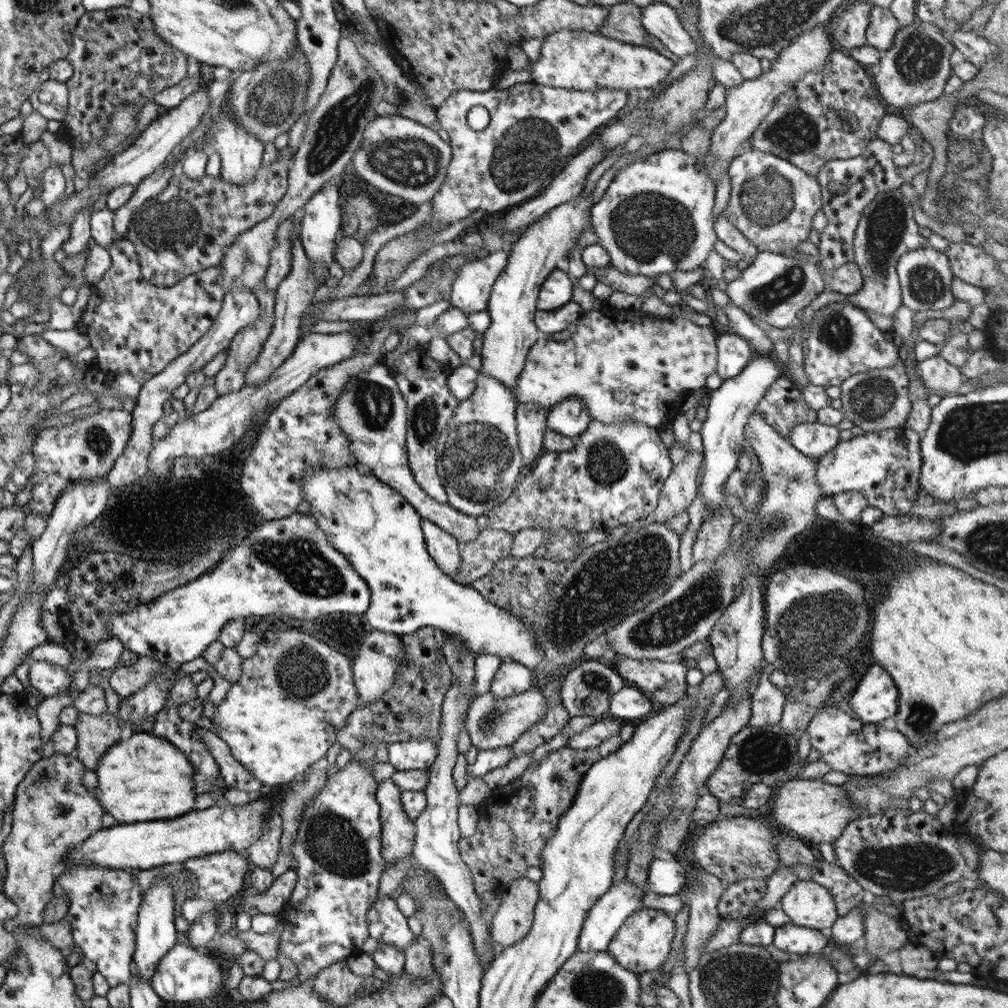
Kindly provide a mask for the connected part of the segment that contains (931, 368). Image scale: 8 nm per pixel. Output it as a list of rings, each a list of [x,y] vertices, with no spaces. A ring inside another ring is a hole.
[[[939,354],[917,362],[916,368],[925,389],[938,390],[944,397],[956,394],[965,380],[959,369]]]

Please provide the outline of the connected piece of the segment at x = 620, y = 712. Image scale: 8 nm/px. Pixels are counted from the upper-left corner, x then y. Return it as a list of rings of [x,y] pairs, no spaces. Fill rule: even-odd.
[[[623,686],[611,696],[607,716],[633,719],[645,716],[651,710],[651,700],[635,686]]]

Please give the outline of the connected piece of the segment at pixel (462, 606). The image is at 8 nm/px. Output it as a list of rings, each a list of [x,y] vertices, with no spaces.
[[[354,464],[337,469],[315,469],[303,479],[303,500],[309,502],[312,519],[323,532],[325,540],[349,561],[352,569],[368,586],[370,599],[364,612],[369,626],[394,635],[411,634],[423,626],[431,626],[447,634],[461,635],[474,654],[492,654],[518,662],[533,671],[539,664],[540,652],[536,648],[528,626],[510,612],[491,604],[481,592],[469,585],[451,580],[429,556],[421,530],[422,516],[392,488],[371,473],[363,472]]]

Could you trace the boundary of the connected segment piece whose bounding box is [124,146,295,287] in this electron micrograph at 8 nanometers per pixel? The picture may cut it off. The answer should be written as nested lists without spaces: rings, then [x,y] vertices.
[[[288,146],[267,167],[260,166],[253,180],[241,186],[203,175],[191,180],[180,171],[173,174],[165,189],[147,200],[134,214],[124,238],[133,244],[142,277],[151,284],[168,287],[184,276],[219,265],[238,234],[266,219],[277,201],[287,192],[287,171],[295,150]]]

